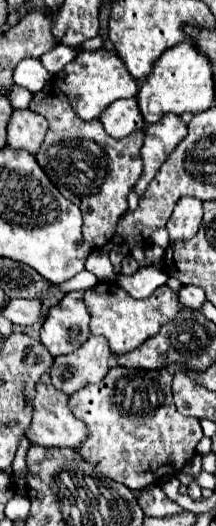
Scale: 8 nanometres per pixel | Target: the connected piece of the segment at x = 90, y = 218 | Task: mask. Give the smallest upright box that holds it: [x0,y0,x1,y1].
[29,84,143,250]

